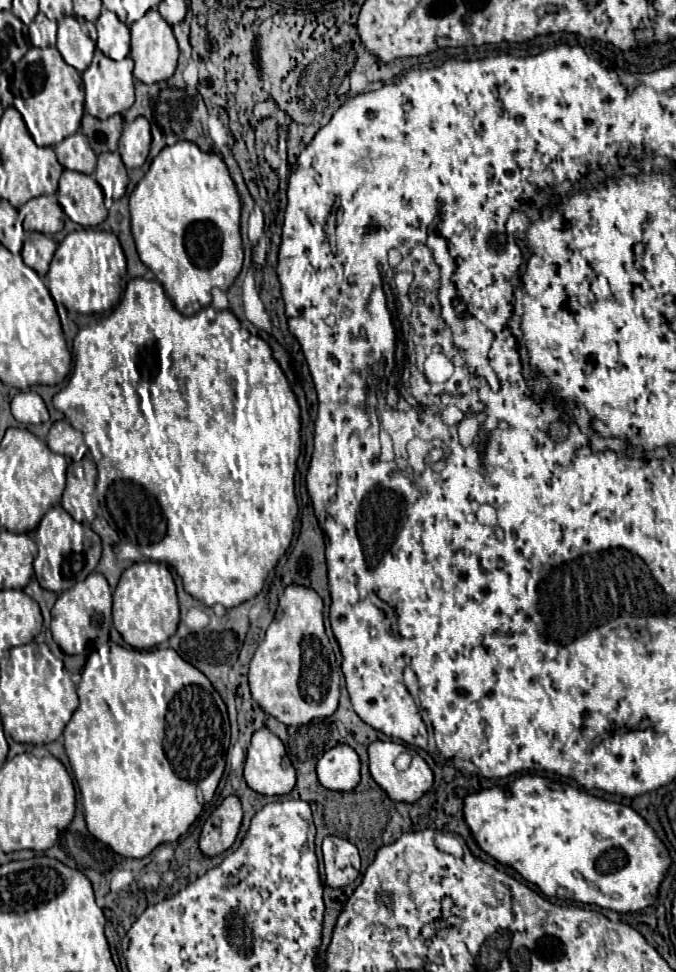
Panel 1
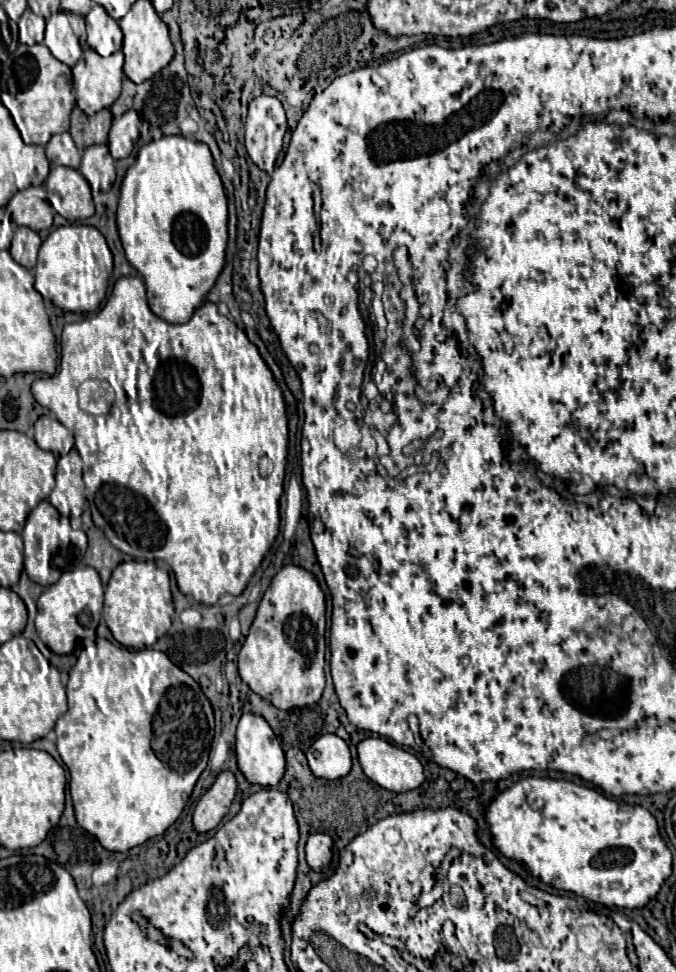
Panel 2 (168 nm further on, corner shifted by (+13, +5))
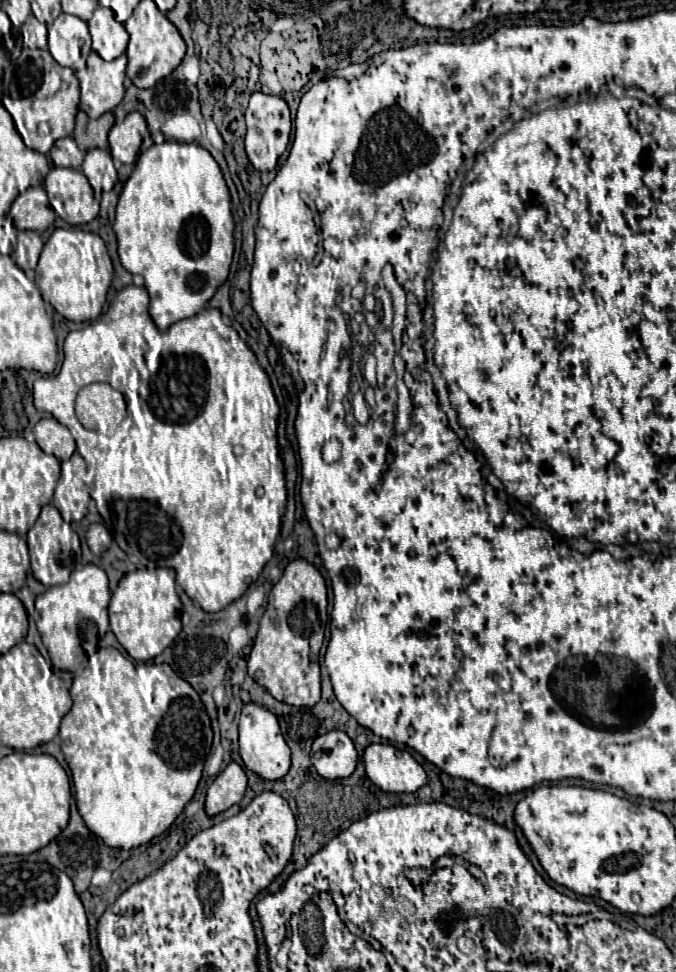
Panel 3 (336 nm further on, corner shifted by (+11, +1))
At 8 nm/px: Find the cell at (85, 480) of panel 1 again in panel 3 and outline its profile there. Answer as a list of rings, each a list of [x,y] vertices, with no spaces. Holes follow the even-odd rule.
[[[72,461],[61,463],[61,475],[54,489],[54,507],[68,523],[80,521],[88,511],[88,489],[84,481],[74,473]]]

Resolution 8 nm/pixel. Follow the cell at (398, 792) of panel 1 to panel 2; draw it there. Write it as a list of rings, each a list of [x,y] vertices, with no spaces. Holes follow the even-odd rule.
[[[368,737],[360,741],[358,761],[364,775],[388,791],[404,793],[424,783],[422,763],[412,753],[382,737]]]

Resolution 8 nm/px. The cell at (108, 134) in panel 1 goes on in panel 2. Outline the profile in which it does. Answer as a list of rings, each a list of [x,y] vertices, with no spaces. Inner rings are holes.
[[[76,107],[71,113],[70,135],[76,147],[80,147],[80,151],[84,151],[90,145],[106,143],[110,125],[112,125],[110,109],[102,109],[96,115],[88,117]]]

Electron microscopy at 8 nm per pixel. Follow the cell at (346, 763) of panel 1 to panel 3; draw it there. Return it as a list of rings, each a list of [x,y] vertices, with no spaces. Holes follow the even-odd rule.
[[[332,729],[316,737],[310,757],[312,765],[324,779],[350,777],[358,763],[358,753],[352,739],[340,729]]]

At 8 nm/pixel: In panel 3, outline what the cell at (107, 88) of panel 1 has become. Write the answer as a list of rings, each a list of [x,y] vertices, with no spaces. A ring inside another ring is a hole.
[[[92,51],[86,69],[76,73],[82,89],[80,109],[90,119],[98,119],[106,111],[114,111],[114,107],[124,99],[126,61],[126,55],[114,61],[104,61],[98,59],[98,55],[94,55]]]

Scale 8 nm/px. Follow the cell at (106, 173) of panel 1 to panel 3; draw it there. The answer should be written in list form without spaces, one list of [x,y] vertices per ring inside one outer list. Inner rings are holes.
[[[90,149],[86,153],[86,159],[82,163],[82,173],[90,181],[96,195],[102,193],[106,177],[110,177],[112,183],[116,183],[116,171],[112,167],[112,157],[108,149]]]

